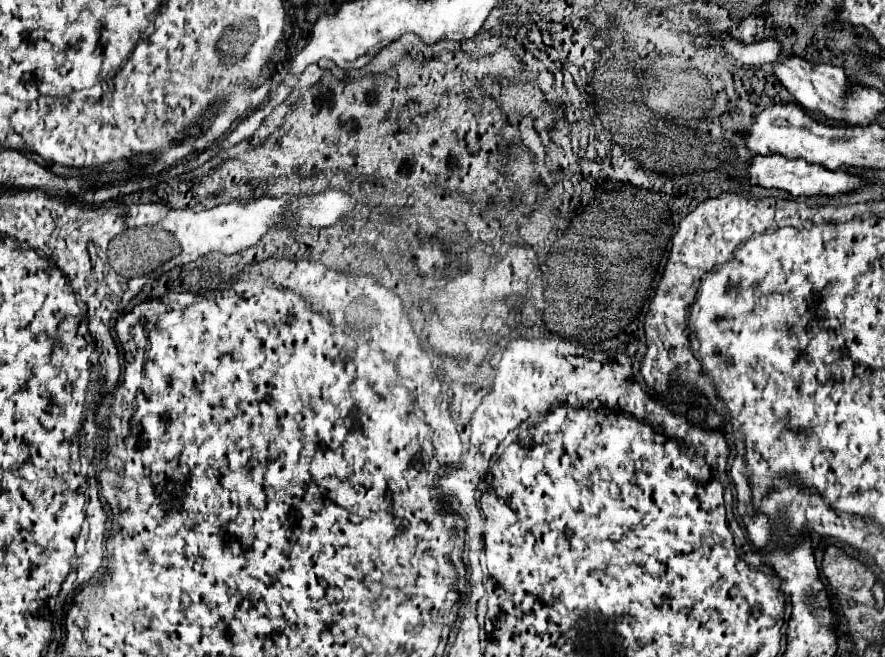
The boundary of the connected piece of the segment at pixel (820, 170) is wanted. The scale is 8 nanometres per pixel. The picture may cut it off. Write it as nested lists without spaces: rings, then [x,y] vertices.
[[[779,154],[773,156],[755,156],[755,160],[751,162],[751,182],[765,186],[765,188],[781,188],[787,190],[793,196],[815,196],[815,194],[841,194],[841,192],[851,192],[863,186],[861,178],[849,176],[843,168],[839,170],[827,170],[823,166],[817,164],[807,164],[805,160],[787,160]]]

